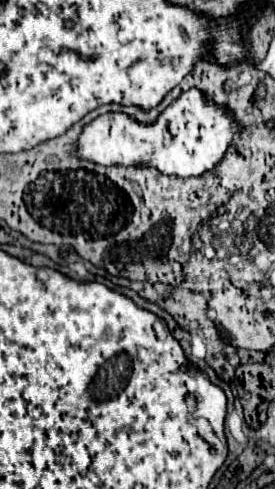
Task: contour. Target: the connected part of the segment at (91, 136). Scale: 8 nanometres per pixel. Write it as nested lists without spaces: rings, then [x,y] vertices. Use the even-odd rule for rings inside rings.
[[[196,87],[184,91],[174,103],[170,103],[154,123],[138,123],[126,113],[102,113],[94,121],[86,123],[80,131],[80,137],[74,143],[74,155],[82,161],[92,161],[104,167],[154,167],[162,175],[176,175],[176,177],[202,177],[206,171],[212,171],[226,155],[232,145],[232,137],[240,133],[242,127],[238,125],[234,111],[226,105],[218,105],[216,101],[208,99],[208,95]]]

